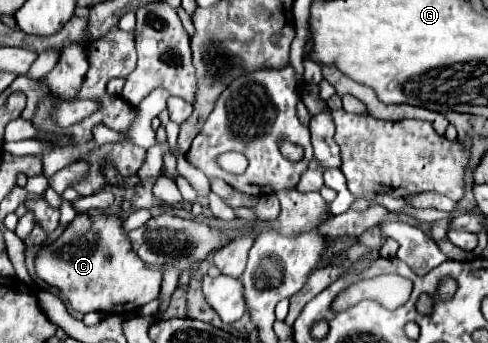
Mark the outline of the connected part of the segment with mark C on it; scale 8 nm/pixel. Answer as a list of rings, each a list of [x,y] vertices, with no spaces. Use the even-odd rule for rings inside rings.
[[[77,215],[53,245],[37,251],[35,273],[51,287],[57,287],[71,309],[81,315],[89,311],[129,315],[153,301],[161,291],[161,271],[145,267],[131,251],[129,237],[121,231],[121,221],[105,215]],[[107,255],[113,255],[113,261]]]

